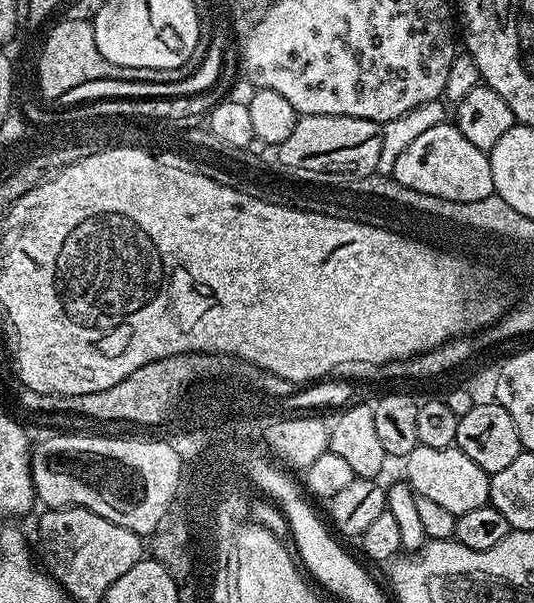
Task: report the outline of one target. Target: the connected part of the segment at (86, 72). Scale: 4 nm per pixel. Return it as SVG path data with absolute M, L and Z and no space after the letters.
M60 19L60 24L50 25L51 33L46 34L43 42L47 46L43 57L42 71L37 75L37 84L46 89L48 95L66 94L70 89L79 86L96 85L100 81L119 81L124 86L131 84L171 84L177 86L191 75L193 68L190 63L180 68L157 70L156 68L130 68L117 66L117 62L109 62L101 50L97 50L95 25L92 21L71 21Z

